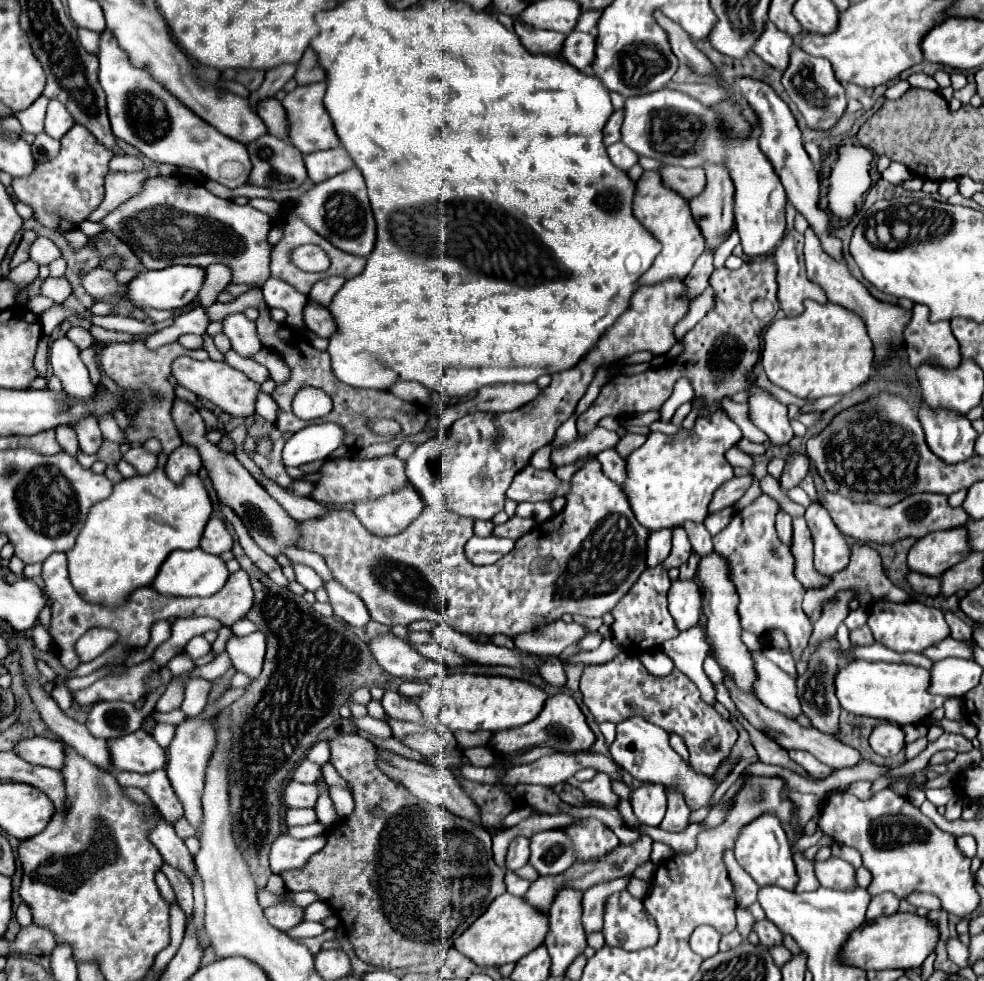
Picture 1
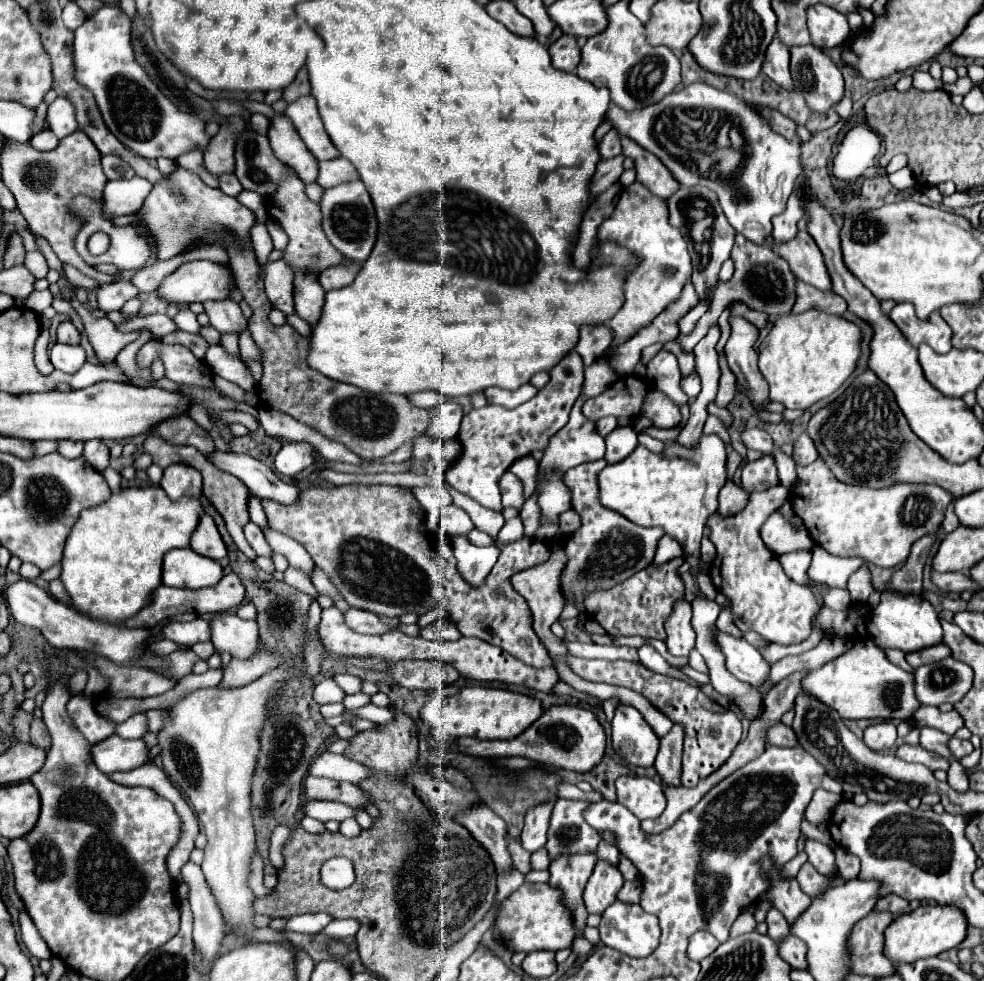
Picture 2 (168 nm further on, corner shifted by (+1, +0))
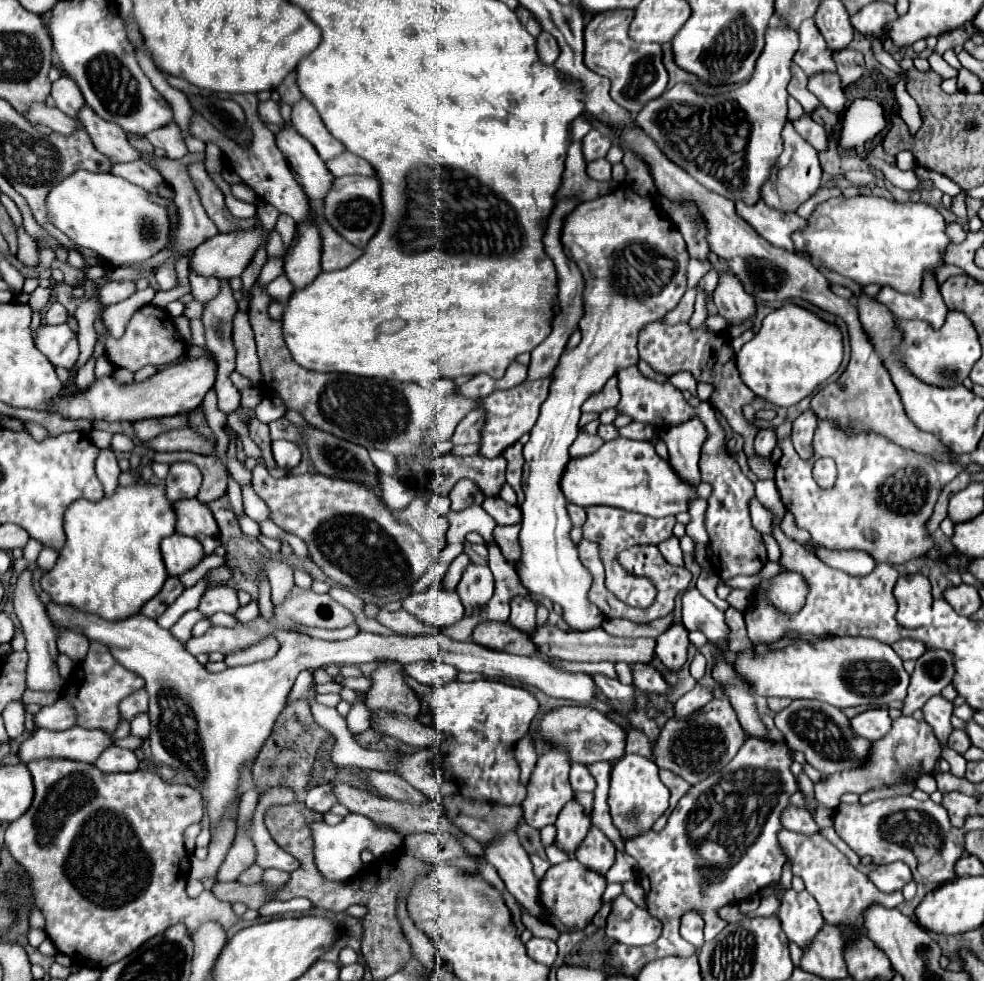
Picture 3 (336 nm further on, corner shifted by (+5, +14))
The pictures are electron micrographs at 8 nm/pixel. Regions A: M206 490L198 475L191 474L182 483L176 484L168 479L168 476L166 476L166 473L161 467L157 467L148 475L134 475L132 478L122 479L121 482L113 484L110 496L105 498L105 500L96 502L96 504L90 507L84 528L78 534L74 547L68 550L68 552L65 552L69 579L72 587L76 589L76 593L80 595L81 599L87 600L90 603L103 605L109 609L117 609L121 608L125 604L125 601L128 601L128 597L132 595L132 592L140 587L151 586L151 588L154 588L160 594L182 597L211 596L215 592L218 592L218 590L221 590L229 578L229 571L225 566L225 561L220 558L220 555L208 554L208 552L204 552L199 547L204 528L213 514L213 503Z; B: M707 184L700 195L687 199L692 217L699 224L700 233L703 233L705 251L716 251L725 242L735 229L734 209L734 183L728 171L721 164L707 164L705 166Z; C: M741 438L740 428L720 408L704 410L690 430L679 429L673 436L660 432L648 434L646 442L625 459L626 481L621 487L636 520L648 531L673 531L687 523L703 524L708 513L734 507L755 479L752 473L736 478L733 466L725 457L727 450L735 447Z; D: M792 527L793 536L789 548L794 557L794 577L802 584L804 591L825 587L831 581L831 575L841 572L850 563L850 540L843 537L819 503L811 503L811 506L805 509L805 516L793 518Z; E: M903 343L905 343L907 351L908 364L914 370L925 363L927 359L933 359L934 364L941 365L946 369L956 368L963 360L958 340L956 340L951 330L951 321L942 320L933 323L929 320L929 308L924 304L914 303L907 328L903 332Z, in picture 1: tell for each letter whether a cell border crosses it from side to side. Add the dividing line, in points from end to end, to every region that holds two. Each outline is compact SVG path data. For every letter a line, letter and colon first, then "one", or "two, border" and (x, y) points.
A: two, border (198, 547), (194, 549), (174, 549), (159, 566), (151, 585)
B: one
C: two, border (735, 477), (726, 481), (713, 494), (708, 504), (708, 512)
D: two, border (805, 516), (812, 543), (813, 566), (818, 571), (829, 576)
E: one

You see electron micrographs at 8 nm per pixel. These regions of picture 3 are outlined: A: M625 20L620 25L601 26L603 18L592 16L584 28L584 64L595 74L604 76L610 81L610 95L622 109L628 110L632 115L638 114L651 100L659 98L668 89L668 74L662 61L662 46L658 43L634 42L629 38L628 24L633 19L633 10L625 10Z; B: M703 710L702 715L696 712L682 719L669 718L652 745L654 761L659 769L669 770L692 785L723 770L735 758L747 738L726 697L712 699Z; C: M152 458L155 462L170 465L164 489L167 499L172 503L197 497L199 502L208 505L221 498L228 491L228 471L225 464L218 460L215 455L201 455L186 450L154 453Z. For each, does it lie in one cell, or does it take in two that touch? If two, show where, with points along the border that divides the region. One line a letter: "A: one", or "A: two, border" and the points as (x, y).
A: one
B: one
C: two, border (170, 465), (178, 461), (188, 461), (199, 470), (201, 482), (196, 496)

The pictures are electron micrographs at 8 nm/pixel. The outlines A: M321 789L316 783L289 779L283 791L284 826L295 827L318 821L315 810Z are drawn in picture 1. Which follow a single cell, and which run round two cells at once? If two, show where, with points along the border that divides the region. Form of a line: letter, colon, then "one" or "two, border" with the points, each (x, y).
A: two, border (314, 808), (290, 807), (286, 809)

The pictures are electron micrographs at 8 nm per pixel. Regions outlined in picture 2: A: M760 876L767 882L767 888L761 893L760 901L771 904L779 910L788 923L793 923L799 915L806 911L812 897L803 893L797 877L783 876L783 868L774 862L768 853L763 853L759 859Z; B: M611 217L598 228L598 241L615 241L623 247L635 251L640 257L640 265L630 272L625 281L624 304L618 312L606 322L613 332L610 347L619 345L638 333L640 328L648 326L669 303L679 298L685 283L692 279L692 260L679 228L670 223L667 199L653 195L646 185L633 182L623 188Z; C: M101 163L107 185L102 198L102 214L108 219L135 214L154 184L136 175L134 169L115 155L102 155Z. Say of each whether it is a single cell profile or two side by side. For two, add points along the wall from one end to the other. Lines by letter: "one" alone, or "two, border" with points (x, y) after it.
A: one
B: one
C: two, border (135, 175), (130, 178), (108, 181)

